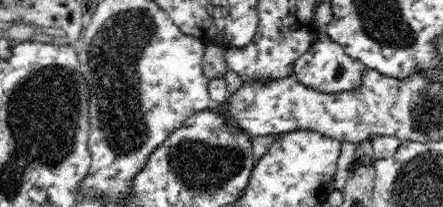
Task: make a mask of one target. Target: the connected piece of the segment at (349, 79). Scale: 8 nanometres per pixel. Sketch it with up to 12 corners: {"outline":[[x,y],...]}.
{"outline":[[326,32],[294,65],[322,93],[356,89],[367,68]]}

